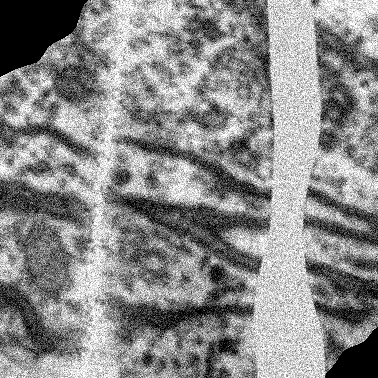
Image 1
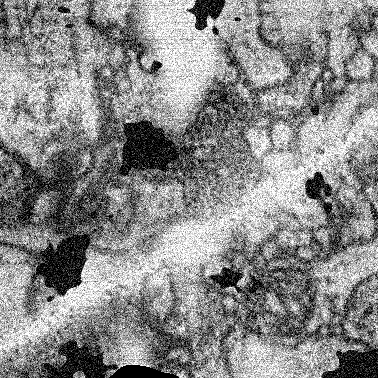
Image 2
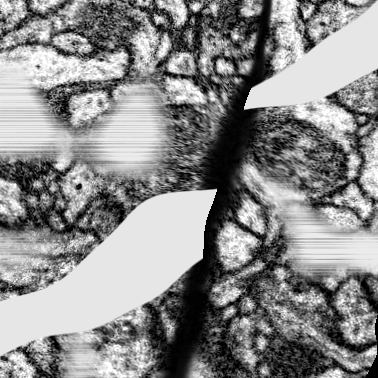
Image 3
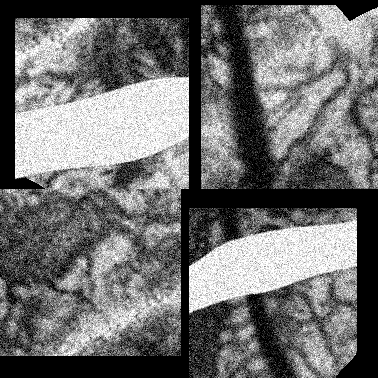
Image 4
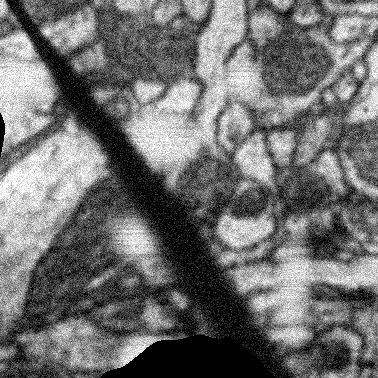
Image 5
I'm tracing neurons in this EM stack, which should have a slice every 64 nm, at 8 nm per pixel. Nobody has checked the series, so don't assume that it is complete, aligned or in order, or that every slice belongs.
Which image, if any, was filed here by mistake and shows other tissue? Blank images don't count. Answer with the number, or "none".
1

